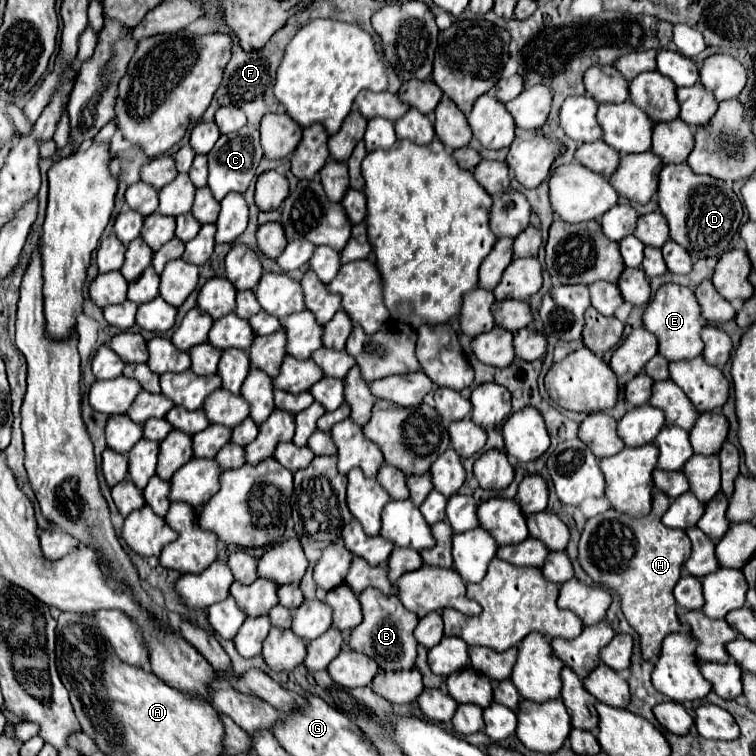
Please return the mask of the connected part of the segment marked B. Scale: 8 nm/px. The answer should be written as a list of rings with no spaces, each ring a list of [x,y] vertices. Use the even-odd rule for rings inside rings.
[[[365,589],[359,595],[359,601],[363,607],[363,623],[357,625],[351,633],[351,649],[369,655],[381,669],[411,669],[417,657],[417,639],[413,637],[413,629],[419,617],[407,611],[397,595],[385,595],[379,589]]]

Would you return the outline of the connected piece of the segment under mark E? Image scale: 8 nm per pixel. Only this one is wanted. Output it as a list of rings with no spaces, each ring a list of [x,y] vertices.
[[[667,283],[661,285],[649,301],[645,313],[643,313],[643,325],[647,331],[655,333],[659,339],[659,353],[667,357],[669,361],[683,361],[683,359],[693,359],[703,353],[703,339],[699,337],[701,329],[705,327],[705,321],[701,317],[701,307],[689,287]]]

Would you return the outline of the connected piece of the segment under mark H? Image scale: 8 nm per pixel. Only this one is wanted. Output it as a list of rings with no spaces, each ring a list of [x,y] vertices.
[[[653,493],[653,509],[645,517],[631,517],[615,509],[607,509],[585,523],[579,541],[579,563],[595,583],[615,589],[621,595],[623,615],[641,639],[641,653],[647,661],[657,661],[661,643],[669,633],[689,633],[689,625],[677,619],[677,601],[673,587],[681,577],[681,569],[691,555],[691,541],[685,531],[669,529],[661,523],[671,499],[665,493]]]

